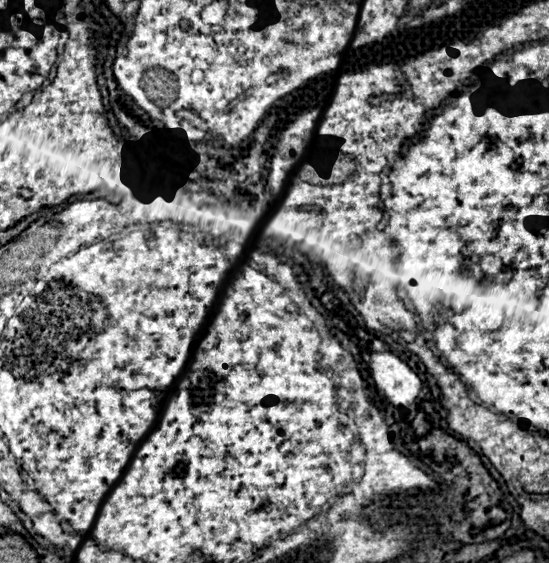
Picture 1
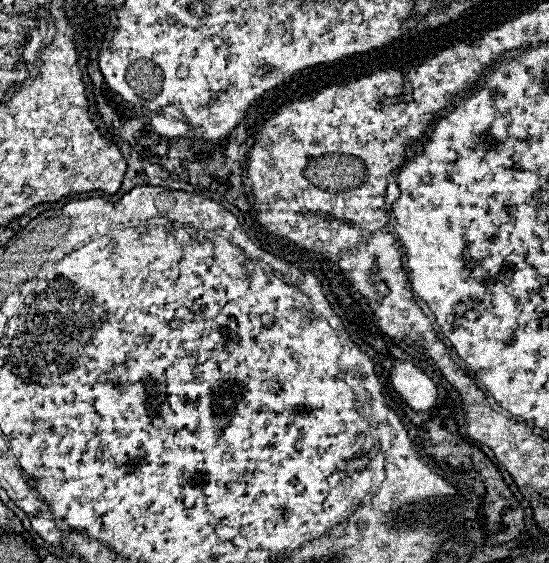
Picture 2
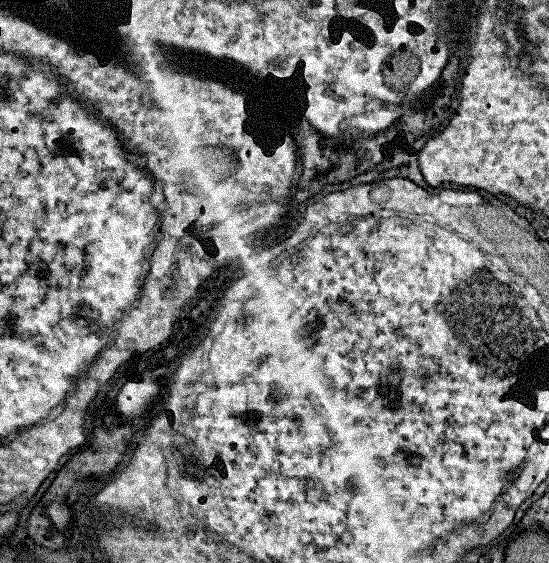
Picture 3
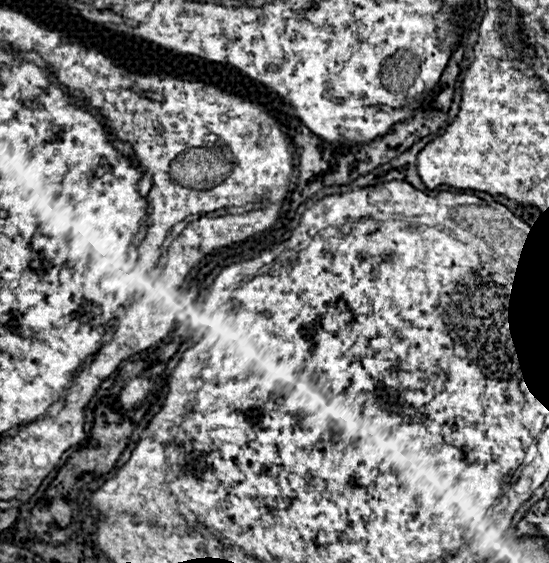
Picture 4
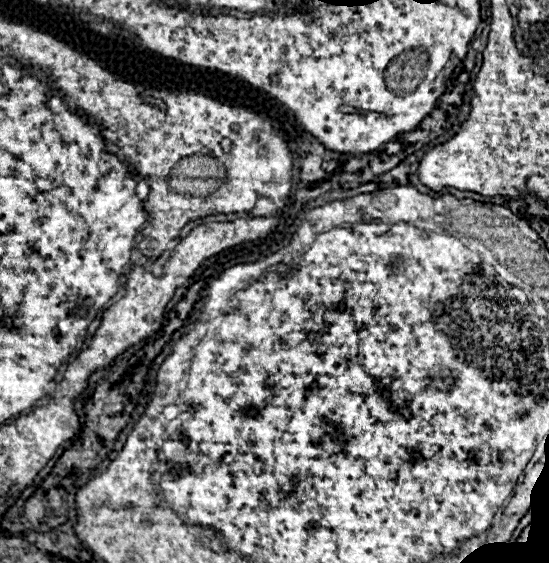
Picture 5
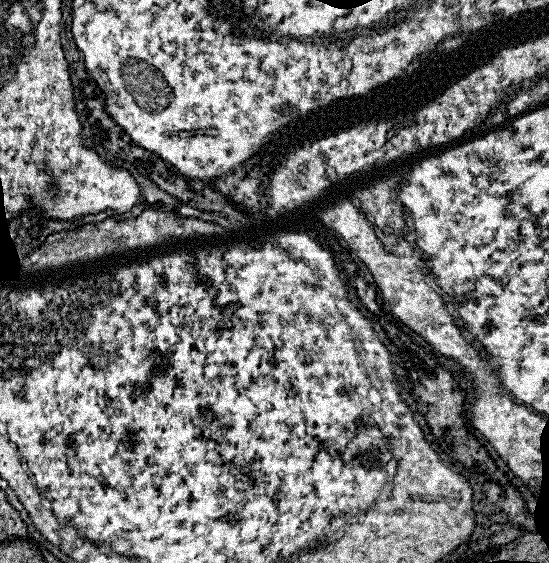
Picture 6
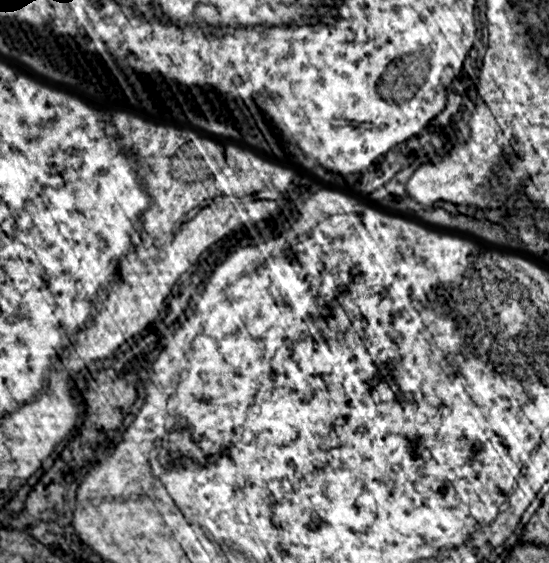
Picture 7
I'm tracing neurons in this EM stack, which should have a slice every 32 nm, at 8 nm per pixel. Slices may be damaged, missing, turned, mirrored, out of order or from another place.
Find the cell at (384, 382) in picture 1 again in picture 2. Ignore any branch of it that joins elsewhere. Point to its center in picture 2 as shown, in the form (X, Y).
(406, 381)

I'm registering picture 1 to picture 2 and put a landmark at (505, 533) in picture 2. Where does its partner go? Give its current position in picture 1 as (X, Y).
(491, 527)

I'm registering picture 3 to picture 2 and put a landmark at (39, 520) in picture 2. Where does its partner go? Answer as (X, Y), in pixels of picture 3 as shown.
(505, 513)

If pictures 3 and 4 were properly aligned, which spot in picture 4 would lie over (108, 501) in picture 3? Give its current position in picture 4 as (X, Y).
(109, 499)

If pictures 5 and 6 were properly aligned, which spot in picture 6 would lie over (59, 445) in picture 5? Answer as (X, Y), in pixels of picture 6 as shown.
(487, 439)

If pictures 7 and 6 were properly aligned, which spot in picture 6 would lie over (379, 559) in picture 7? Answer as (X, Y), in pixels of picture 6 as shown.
(168, 553)

